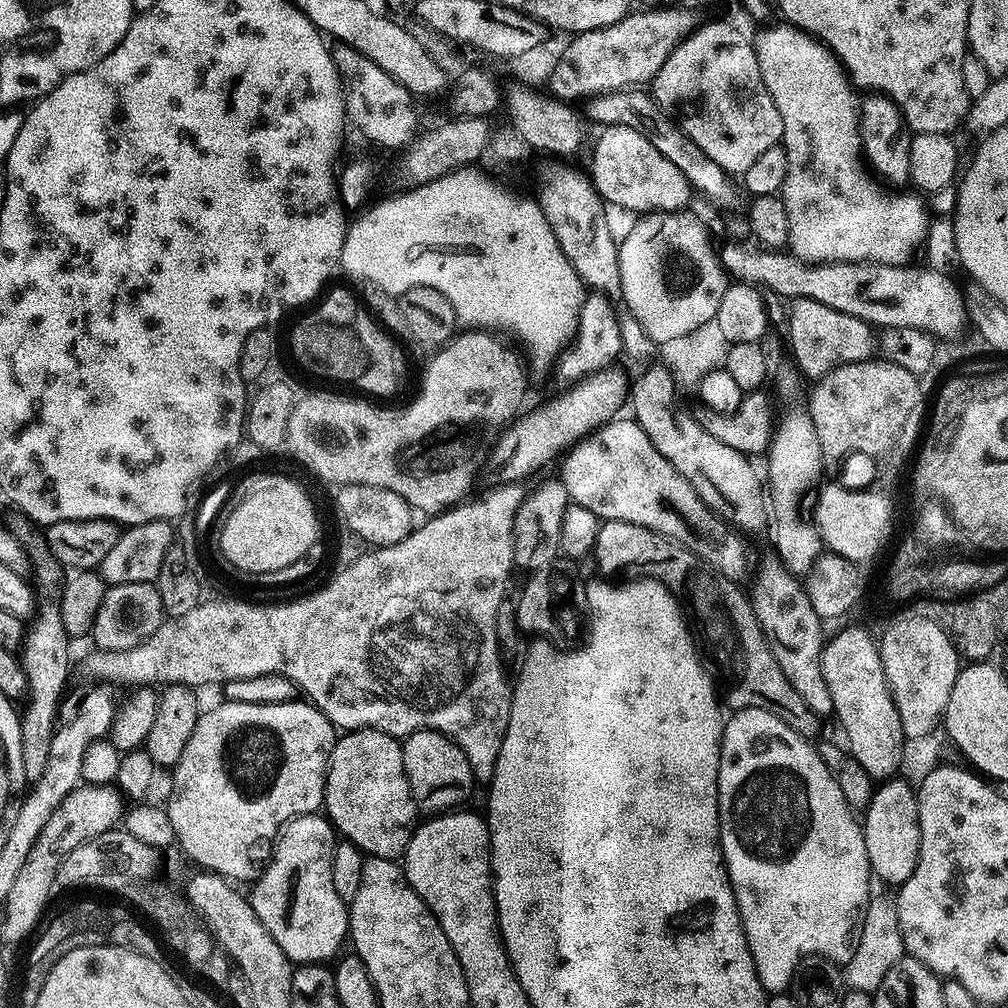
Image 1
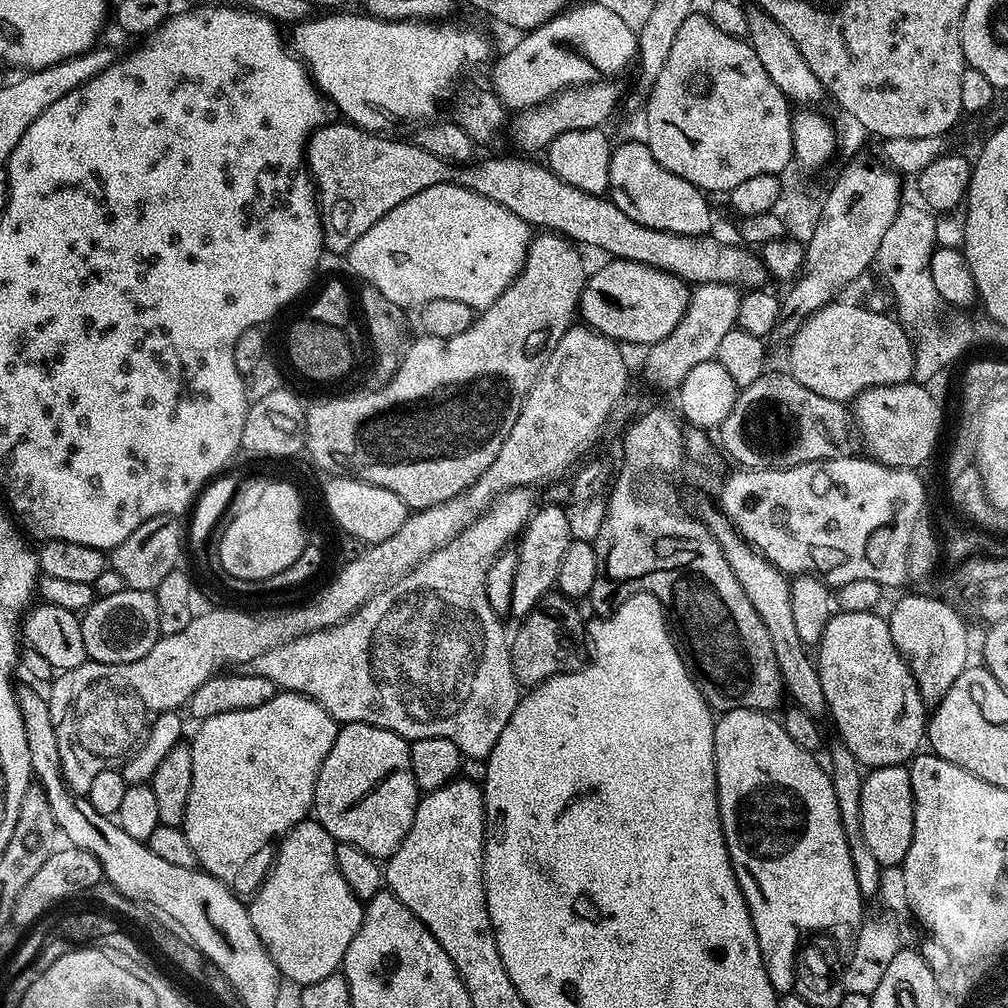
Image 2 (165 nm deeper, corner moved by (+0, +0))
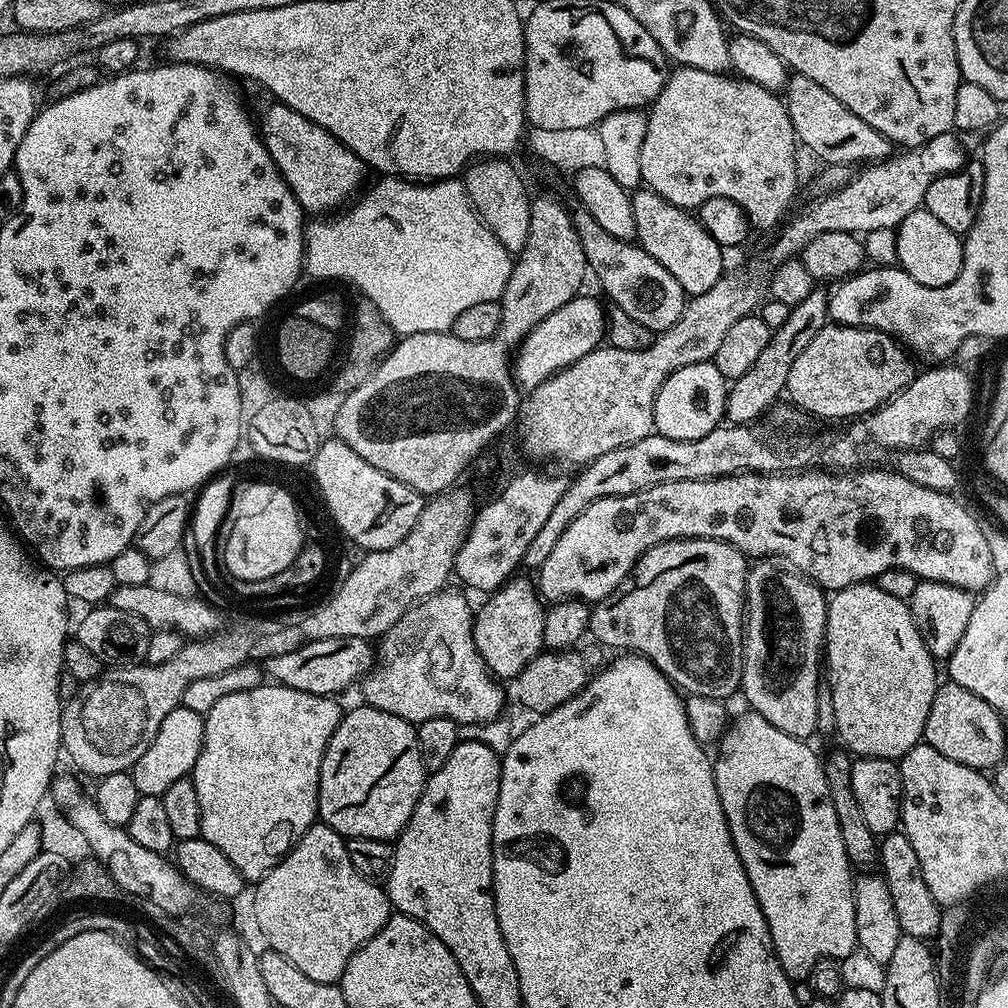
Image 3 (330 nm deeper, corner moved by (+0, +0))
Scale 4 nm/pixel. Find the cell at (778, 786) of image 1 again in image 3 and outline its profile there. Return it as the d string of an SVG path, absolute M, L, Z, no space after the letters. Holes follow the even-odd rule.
M744 710L724 729L715 749L716 756L714 752L718 798L726 814L732 841L766 918L772 949L780 959L782 970L793 982L807 981L821 960L839 962L858 948L852 893L854 868L848 859L837 815L830 802L824 761L820 756L816 757L810 745L790 734L782 734L782 730L778 730L778 726L770 726L762 714Z

